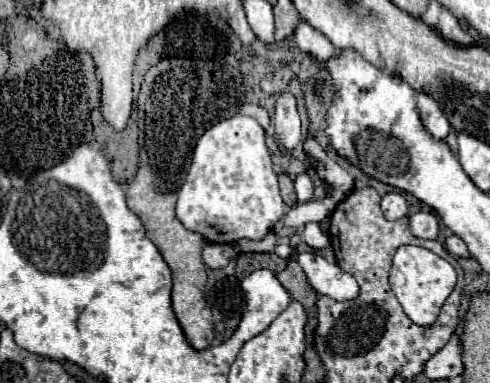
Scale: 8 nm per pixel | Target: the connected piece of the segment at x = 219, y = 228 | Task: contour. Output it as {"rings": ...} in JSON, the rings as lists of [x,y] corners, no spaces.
{"rings":[[[238,113],[230,119],[216,123],[198,139],[192,157],[192,167],[178,193],[175,207],[176,217],[184,223],[186,229],[202,233],[206,241],[212,243],[236,243],[244,237],[258,241],[266,235],[266,231],[274,229],[276,221],[284,217],[284,211],[286,205],[280,197],[278,177],[272,169],[270,153],[264,141],[264,129],[258,125],[258,121]]]}

